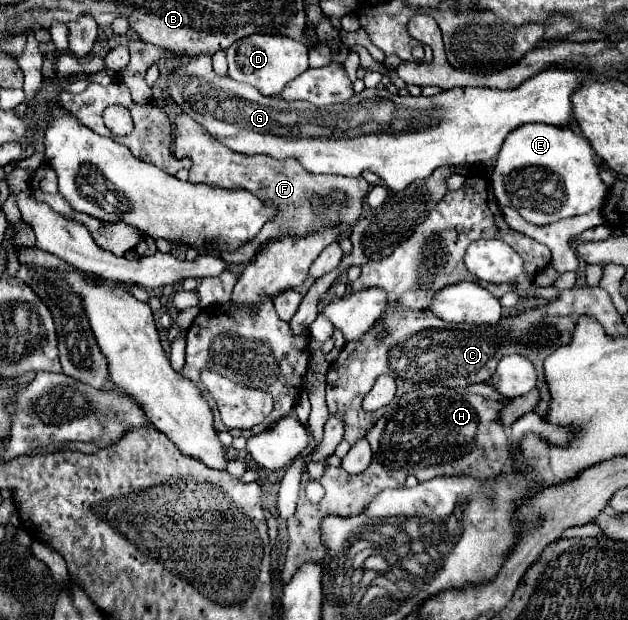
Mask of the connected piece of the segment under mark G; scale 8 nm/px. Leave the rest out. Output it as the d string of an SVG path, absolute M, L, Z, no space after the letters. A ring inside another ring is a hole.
M208 55L188 59L188 63L170 71L168 95L178 103L184 113L198 121L212 137L238 153L266 153L274 159L296 157L302 167L310 173L338 173L358 177L364 169L370 169L382 177L382 181L392 191L402 191L410 183L426 179L434 169L444 165L472 165L494 159L508 131L524 123L546 123L554 127L568 127L572 119L572 95L594 77L584 65L548 65L538 75L526 79L520 87L514 89L486 89L486 87L456 87L442 91L432 97L402 97L390 93L384 87L364 89L360 95L354 95L350 101L330 107L314 107L306 101L284 101L280 97L264 97L258 89L244 83L234 83L230 77L218 79L212 71L212 61ZM354 105L378 105L382 115L376 113L366 117L362 123L354 123Z

